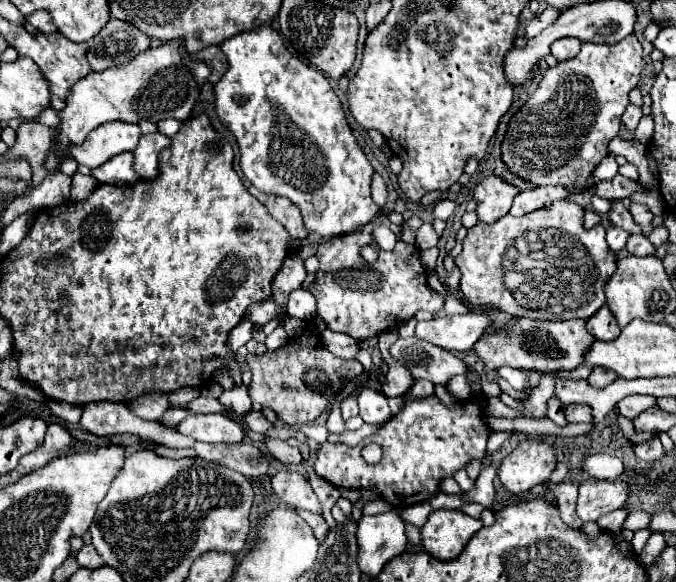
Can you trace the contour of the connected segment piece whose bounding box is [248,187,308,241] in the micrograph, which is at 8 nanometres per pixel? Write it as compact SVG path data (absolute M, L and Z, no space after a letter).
M250 187L248 191L250 191L262 205L266 205L268 213L270 213L276 221L280 221L294 239L300 239L300 241L302 241L302 239L308 235L308 231L304 231L304 221L302 221L300 209L298 209L294 203L290 203L288 199L278 197L278 195L262 193L262 191L258 191L256 187Z

